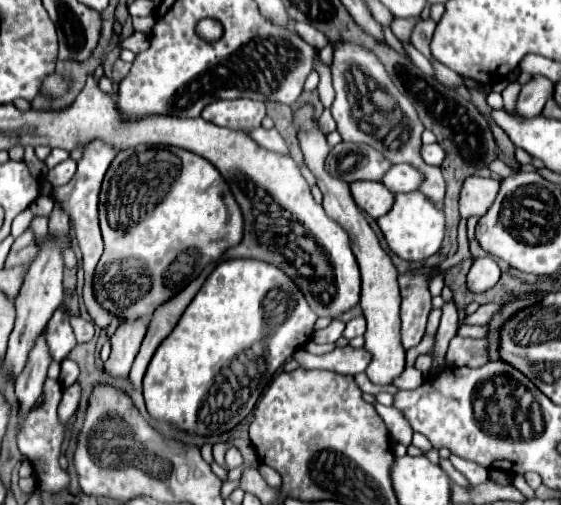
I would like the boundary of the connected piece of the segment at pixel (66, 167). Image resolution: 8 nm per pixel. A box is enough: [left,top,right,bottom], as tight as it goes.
[47,159,77,187]

